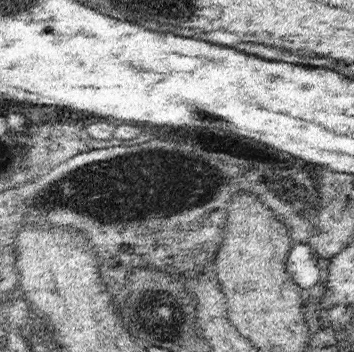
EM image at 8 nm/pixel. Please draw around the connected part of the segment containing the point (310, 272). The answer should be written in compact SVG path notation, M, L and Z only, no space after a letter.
M296 241L288 260L288 271L293 275L293 279L308 292L314 285L321 282L320 266L316 266L316 257L312 254L312 249L308 243Z

